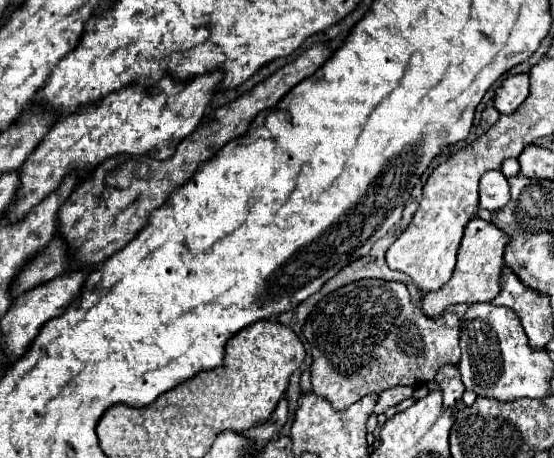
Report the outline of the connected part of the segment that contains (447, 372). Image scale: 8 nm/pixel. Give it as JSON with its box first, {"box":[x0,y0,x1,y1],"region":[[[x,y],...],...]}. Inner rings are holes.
{"box":[435,365,465,409],"region":[[[443,365],[443,369],[439,369],[439,373],[435,375],[437,385],[443,391],[443,405],[445,409],[453,409],[453,407],[461,407],[461,395],[465,391],[461,377],[459,377],[459,369],[457,365]]]}

